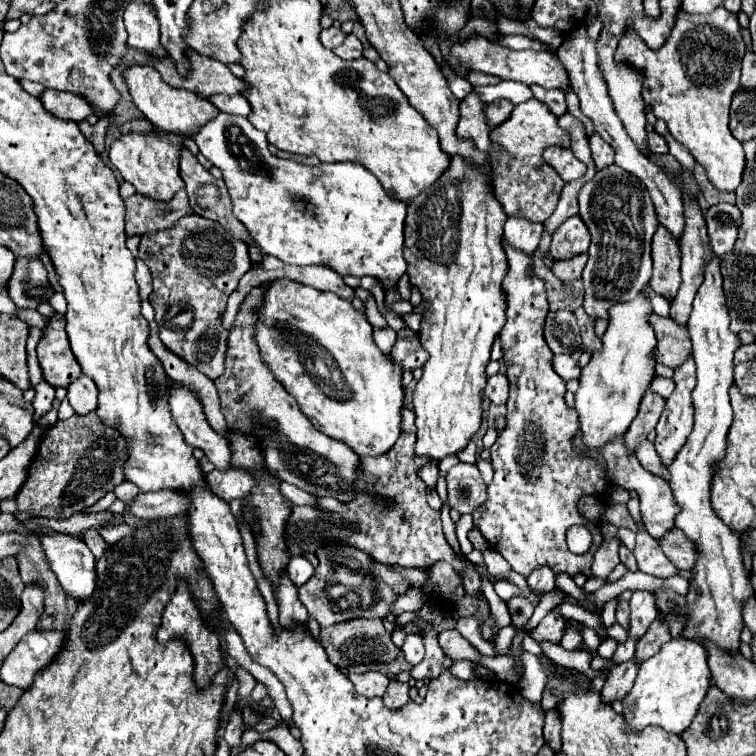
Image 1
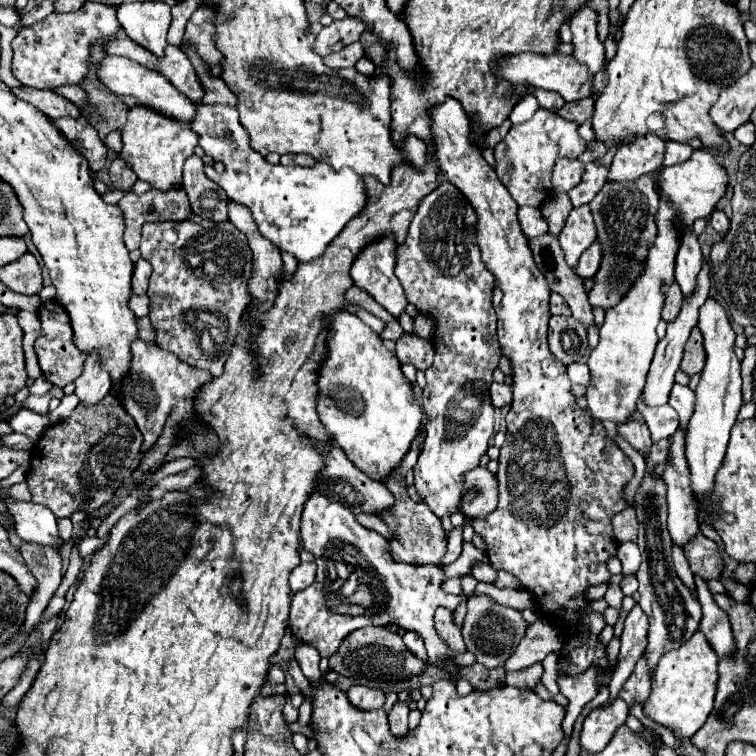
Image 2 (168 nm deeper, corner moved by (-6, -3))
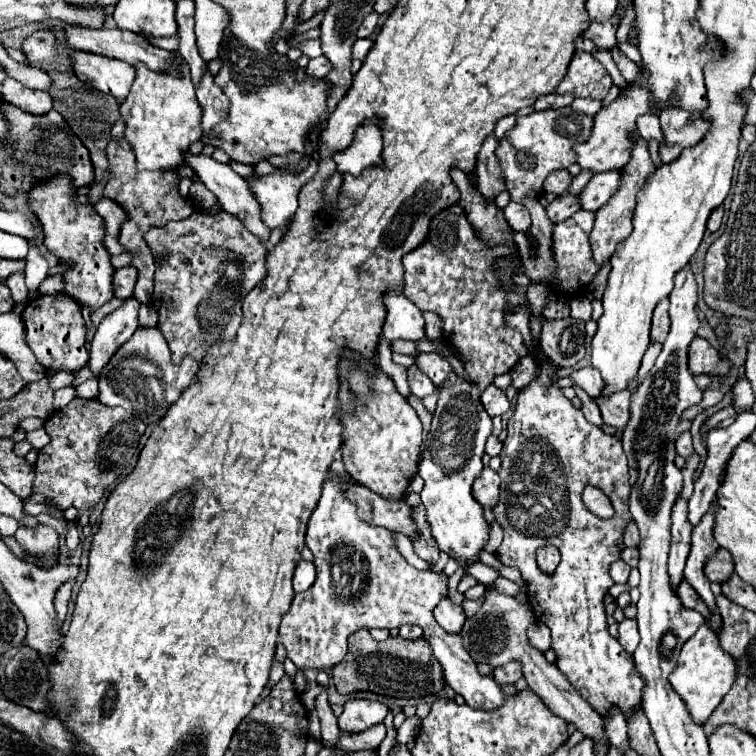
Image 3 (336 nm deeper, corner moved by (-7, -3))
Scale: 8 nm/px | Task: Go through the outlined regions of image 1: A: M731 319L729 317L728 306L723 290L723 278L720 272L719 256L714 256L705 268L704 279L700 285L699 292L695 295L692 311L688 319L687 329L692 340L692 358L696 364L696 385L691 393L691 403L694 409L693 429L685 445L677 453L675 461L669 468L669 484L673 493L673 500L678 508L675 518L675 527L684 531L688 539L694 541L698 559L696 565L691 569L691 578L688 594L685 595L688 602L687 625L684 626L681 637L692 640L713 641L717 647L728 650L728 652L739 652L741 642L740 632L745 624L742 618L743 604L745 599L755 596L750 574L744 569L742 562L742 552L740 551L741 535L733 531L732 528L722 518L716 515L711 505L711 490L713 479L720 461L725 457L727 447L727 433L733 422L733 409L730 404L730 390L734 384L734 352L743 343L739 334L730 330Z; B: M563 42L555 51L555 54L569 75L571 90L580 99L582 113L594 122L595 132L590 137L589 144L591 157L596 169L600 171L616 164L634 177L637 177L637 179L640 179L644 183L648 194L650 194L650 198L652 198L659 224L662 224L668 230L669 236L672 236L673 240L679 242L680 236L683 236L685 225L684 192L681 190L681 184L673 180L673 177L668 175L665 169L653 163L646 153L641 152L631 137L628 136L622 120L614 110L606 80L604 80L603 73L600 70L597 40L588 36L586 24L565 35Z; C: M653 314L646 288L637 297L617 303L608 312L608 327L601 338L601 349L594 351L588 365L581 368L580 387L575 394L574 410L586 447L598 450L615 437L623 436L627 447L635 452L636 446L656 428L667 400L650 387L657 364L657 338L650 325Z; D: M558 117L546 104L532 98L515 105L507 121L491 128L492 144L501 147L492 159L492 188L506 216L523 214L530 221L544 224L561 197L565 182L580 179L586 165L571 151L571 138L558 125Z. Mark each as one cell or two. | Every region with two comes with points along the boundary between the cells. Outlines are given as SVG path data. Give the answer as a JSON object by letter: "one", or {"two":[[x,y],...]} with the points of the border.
{"A":"one","B":{"two":[[594,132],[611,148],[614,163]]},"C":{"two":[[649,386],[640,397],[637,412],[623,436]]},"D":{"two":[[570,148],[552,144],[542,153],[545,161],[564,182]]}}

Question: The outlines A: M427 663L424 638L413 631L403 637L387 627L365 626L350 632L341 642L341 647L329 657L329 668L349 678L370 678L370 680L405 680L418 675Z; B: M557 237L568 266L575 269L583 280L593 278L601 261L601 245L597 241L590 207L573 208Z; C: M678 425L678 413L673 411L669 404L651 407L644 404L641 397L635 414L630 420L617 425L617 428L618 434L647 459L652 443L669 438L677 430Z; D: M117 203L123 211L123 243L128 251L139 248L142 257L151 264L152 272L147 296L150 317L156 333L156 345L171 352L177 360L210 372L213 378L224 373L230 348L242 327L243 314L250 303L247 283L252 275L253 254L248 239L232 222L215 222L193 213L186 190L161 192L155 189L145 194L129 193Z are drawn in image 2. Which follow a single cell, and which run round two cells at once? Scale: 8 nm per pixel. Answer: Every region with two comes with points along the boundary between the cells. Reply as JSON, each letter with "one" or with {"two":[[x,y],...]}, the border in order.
{"A":{"two":[[403,637],[402,640],[405,647],[425,663]]},"B":{"two":[[596,241],[579,256],[574,266],[575,268]]},"C":{"two":[[637,410],[642,416],[648,428],[650,438],[653,441]]},"D":{"two":[[192,212],[184,219],[178,221],[147,222],[140,231],[139,247]]}}

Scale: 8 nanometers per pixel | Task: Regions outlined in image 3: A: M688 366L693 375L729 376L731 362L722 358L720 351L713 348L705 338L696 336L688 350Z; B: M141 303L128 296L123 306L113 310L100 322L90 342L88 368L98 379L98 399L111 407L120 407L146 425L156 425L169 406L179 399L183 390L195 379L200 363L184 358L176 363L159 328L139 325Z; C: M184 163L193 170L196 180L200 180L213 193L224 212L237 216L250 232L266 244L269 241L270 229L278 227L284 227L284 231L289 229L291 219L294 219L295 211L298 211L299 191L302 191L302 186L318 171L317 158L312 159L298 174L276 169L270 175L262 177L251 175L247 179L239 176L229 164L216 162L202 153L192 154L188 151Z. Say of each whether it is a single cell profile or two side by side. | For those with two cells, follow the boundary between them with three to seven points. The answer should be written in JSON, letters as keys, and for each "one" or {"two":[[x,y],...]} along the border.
{"A":"one","B":{"two":[[139,325],[108,359],[97,376],[98,378]]},"C":{"two":[[246,179],[249,191],[259,204],[260,218],[269,229]]}}

